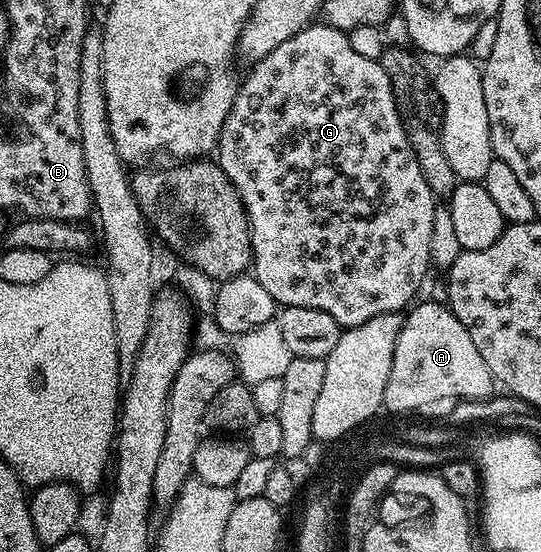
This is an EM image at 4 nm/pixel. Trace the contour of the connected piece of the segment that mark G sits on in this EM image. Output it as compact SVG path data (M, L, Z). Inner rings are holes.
M313 22L294 34L294 38L286 38L282 46L270 50L266 58L255 61L251 68L252 73L245 80L243 77L236 91L234 106L230 108L230 114L226 116L220 131L218 163L238 190L248 215L248 224L252 228L252 263L256 280L266 286L270 298L274 298L277 305L310 306L314 310L326 310L330 318L339 322L341 329L362 326L362 322L370 322L370 318L378 318L378 314L407 309L417 299L416 291L424 275L430 272L430 230L434 230L438 200L426 184L418 160L407 141L390 78L379 59L371 60L358 54L348 41L345 29Z

